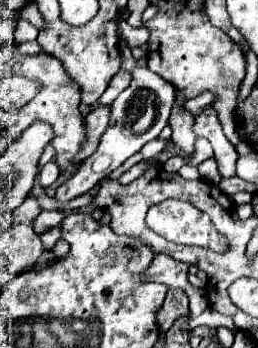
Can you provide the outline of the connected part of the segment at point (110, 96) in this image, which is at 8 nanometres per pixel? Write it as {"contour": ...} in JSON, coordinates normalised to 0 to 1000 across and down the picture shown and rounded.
{"contour":[[[461,204],[461,210],[430,227],[415,261],[384,279],[376,302],[430,302],[430,290],[446,290],[446,279],[453,279],[469,261],[484,261],[484,256],[500,250],[500,233],[508,233],[508,216]]]}

